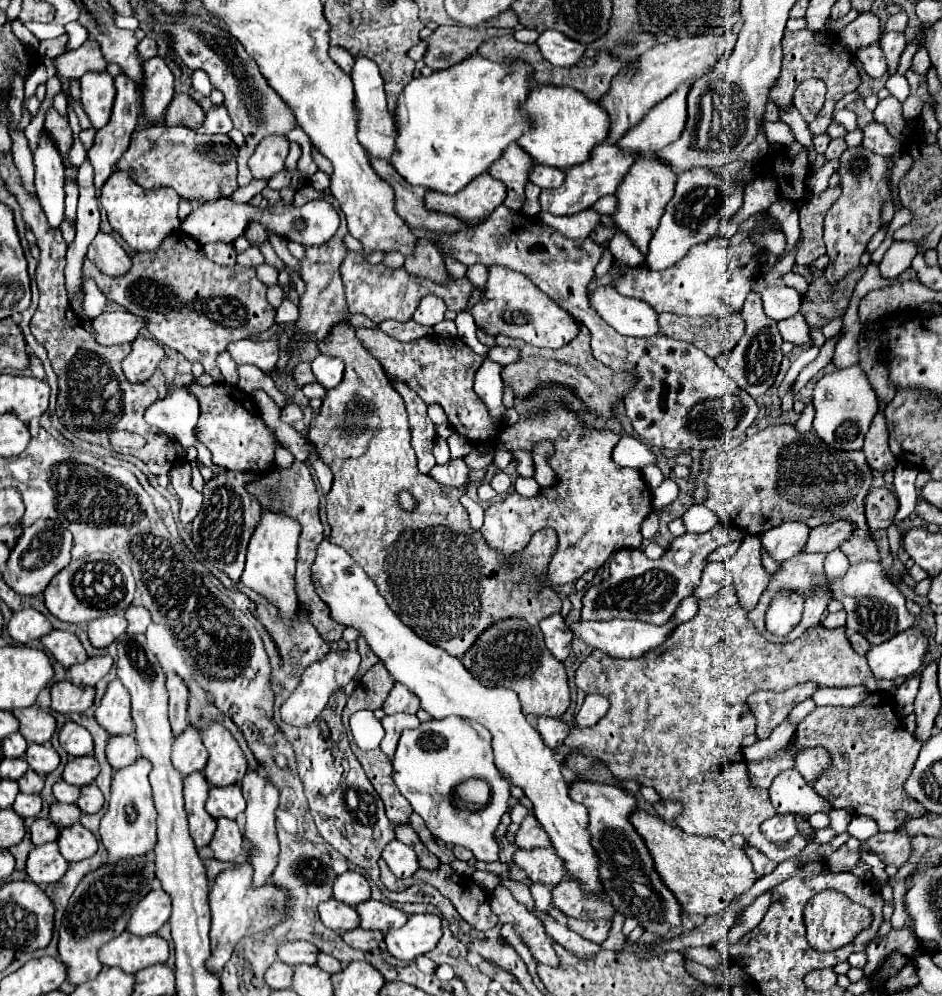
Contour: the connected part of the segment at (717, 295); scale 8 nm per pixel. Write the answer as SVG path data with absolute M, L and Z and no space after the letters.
M736 232L730 240L712 238L700 246L694 246L682 262L668 270L656 272L650 268L626 268L624 276L616 276L614 266L612 276L622 296L644 300L658 314L672 312L686 316L726 318L742 310L744 298L750 292L750 284L760 270L760 254L762 248L750 242L750 232Z

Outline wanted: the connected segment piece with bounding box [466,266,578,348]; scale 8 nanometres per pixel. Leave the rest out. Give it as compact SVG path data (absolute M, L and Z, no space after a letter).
M504 266L488 268L488 280L482 292L482 302L476 302L466 310L472 314L476 326L482 332L490 336L504 334L510 338L520 338L526 344L532 344L538 348L562 348L578 334L576 322L566 310L562 310L540 288L528 282L524 274L518 274Z

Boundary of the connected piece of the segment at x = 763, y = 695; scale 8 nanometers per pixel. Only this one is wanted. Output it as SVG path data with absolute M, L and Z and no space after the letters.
M806 682L806 684L798 684L788 688L786 692L754 692L750 694L750 706L756 706L756 736L758 740L766 740L772 730L788 718L788 714L792 712L792 708L800 702L804 702L806 698L810 698L814 692L818 690L818 686L814 682Z

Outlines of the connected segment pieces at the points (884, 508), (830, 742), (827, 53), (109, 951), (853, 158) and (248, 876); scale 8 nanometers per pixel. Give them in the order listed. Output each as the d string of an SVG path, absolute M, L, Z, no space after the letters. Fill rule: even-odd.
M872 488L866 498L866 522L872 532L888 528L898 512L898 500L886 488Z
M878 692L854 708L834 708L818 706L814 708L796 728L796 738L784 750L768 756L761 762L746 760L750 782L759 789L768 789L774 778L794 767L796 750L804 748L826 748L833 758L833 766L814 784L814 790L824 796L834 808L842 808L850 814L866 814L874 818L880 832L896 832L908 820L926 814L914 798L904 790L912 766L918 758L922 744L904 728L902 720L896 716L892 702L884 702ZM896 812L906 812L904 820L896 818Z
M798 30L798 32L786 32L782 38L782 68L780 78L774 82L770 90L770 98L778 106L792 104L792 92L804 78L820 78L826 84L826 102L816 116L816 120L810 124L812 134L824 134L828 130L828 124L832 122L834 104L848 92L854 92L860 84L860 70L854 66L854 58L848 50L844 50L840 36L832 32L810 32L810 30Z
M122 932L118 938L112 938L98 952L104 966L116 966L128 974L136 974L154 964L164 964L168 960L168 944L158 934L138 938L128 932Z
M864 146L848 148L840 156L838 174L842 178L842 184L840 184L842 194L824 216L824 242L830 256L826 278L830 286L836 286L836 282L840 282L840 278L844 278L848 270L854 270L856 266L860 266L860 256L864 254L866 244L882 228L880 208L884 202L890 202L890 190L886 186L886 158L884 156L874 154L866 150Z
M246 858L242 864L236 864L234 870L224 870L222 874L218 874L210 888L208 906L212 916L212 930L210 930L212 956L208 958L206 970L210 970L212 974L222 972L224 964L230 960L232 950L240 942L240 938L272 928L284 920L284 900L286 900L284 890L276 888L274 884L254 890L250 882L252 882L252 866Z

